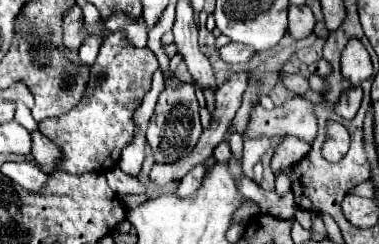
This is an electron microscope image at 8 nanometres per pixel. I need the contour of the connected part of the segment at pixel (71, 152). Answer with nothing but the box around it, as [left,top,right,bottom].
[39,32,158,176]

